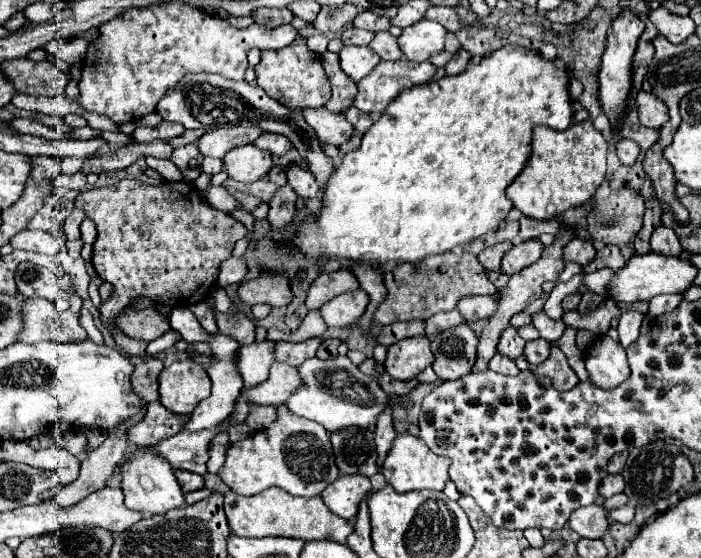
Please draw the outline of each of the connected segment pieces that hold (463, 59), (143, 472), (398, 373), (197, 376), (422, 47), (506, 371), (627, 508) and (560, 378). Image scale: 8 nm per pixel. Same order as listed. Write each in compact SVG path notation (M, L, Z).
M458 49L458 51L454 53L454 57L452 57L452 61L446 65L446 75L456 75L456 73L462 73L462 71L466 69L468 61L470 61L468 51Z
M136 447L132 449L126 459L120 463L120 475L122 475L122 493L124 493L124 505L132 511L140 511L144 515L164 515L170 509L182 507L184 493L176 481L174 469L170 463L150 447Z
M412 337L412 339L402 339L400 343L394 343L388 349L384 369L390 377L406 381L414 379L432 361L434 355L430 351L428 337Z
M192 359L176 361L160 377L160 403L172 413L190 415L210 395L210 379L202 365Z
M422 19L402 31L402 35L398 37L398 45L406 59L422 63L428 61L434 53L444 51L444 37L446 29L440 23Z
M496 353L492 359L490 359L490 369L500 373L500 375L518 375L518 367L514 365L514 359L508 359L506 355L500 355Z
M624 505L624 507L612 511L612 521L628 525L628 523L632 523L632 519L634 519L634 507L632 505Z
M556 345L552 349L552 355L544 363L540 363L534 369L534 373L538 377L548 377L556 391L568 391L578 383L578 377L574 375L574 371L570 369L564 353Z

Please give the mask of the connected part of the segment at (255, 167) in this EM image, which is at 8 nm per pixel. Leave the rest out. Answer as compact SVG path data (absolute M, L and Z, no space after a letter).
M254 145L236 147L224 157L224 171L240 183L254 183L266 177L270 169L272 153L268 155L268 151L260 151Z

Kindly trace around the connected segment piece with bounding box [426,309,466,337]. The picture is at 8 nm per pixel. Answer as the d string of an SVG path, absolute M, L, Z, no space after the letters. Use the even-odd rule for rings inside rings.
M456 309L456 311L448 311L448 313L434 315L434 317L430 317L430 319L426 321L426 335L430 337L430 335L436 335L436 333L440 333L440 331L444 331L444 329L458 327L458 325L462 325L462 323L466 323L466 319L460 315L458 309Z

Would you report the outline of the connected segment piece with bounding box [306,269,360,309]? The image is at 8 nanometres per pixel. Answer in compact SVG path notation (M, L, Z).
M338 269L338 271L322 271L314 283L310 285L308 297L306 297L306 307L308 309L320 309L326 301L332 297L346 293L346 291L356 291L360 285L356 277L352 275L350 269Z

